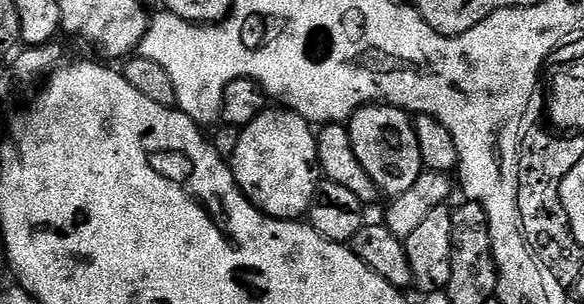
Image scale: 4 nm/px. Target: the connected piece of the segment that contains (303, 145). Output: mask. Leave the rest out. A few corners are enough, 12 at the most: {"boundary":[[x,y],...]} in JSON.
{"boundary":[[284,107],[244,126],[237,185],[269,217],[308,214],[317,134]]}

